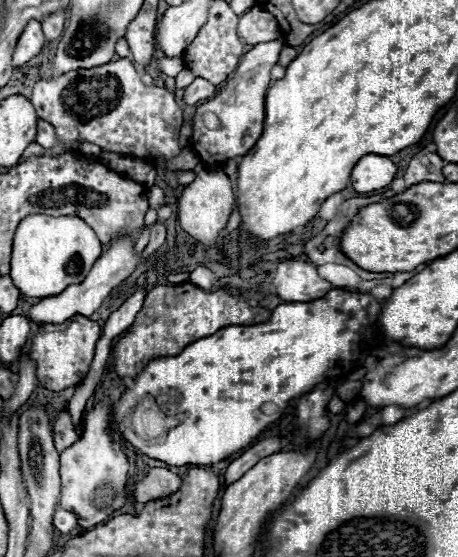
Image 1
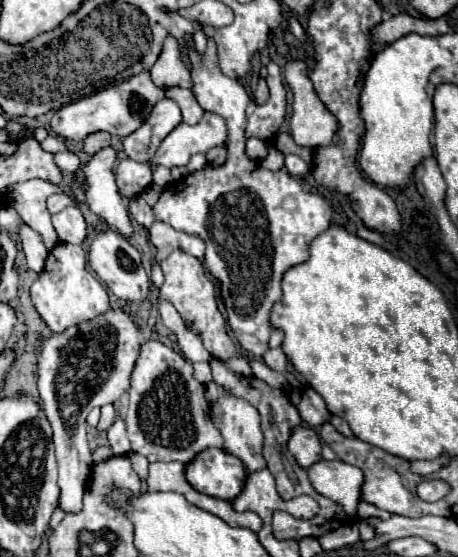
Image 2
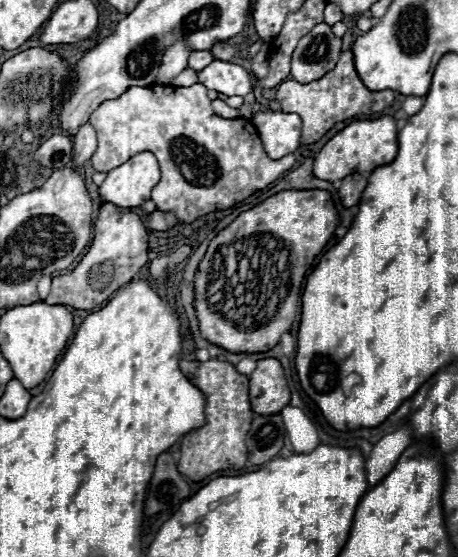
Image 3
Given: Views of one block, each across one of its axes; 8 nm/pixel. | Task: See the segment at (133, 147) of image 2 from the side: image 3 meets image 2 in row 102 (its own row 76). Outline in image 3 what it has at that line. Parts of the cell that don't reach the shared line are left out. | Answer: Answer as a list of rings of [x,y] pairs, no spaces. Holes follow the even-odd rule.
[[[178,42],[174,44],[174,48],[168,48],[164,58],[162,58],[162,64],[160,64],[160,72],[156,76],[156,82],[158,86],[172,86],[172,80],[188,68],[188,56],[190,56],[192,50],[186,48],[186,44]]]

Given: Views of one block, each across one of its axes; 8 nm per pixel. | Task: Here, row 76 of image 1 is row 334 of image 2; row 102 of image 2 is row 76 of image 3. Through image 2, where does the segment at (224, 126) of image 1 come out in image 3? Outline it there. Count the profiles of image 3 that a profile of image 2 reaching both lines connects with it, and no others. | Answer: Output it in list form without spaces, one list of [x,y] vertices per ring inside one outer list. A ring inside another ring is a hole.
[[[214,60],[202,72],[198,72],[198,82],[224,96],[246,96],[252,92],[248,76],[250,74],[240,64]]]

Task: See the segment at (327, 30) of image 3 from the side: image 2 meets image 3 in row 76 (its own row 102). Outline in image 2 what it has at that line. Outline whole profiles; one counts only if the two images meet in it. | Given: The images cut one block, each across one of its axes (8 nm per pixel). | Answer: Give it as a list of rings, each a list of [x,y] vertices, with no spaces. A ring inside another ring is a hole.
[[[294,60],[286,64],[284,76],[288,86],[292,88],[292,108],[294,114],[290,118],[290,134],[294,138],[294,142],[298,146],[328,146],[330,138],[334,136],[334,130],[338,130],[338,120],[326,110],[326,106],[322,106],[322,102],[318,102],[318,96],[314,94],[314,88],[310,86],[310,80],[304,72],[304,62]]]

